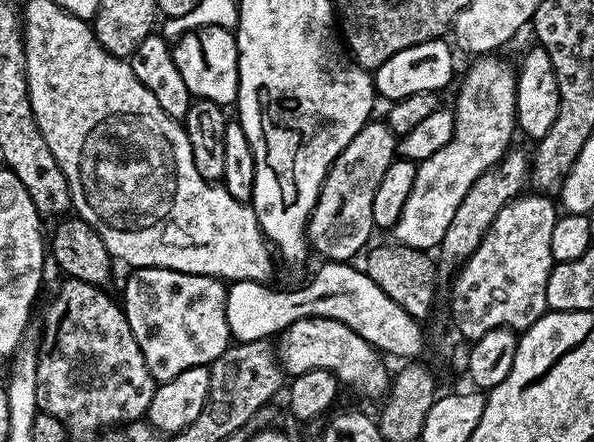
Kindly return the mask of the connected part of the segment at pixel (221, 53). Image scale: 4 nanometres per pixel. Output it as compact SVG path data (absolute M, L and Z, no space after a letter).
M192 28L173 45L176 70L184 78L191 97L211 100L223 106L233 105L238 99L238 42L229 28Z

